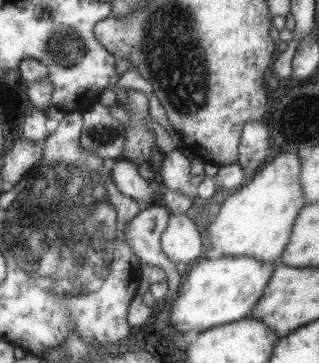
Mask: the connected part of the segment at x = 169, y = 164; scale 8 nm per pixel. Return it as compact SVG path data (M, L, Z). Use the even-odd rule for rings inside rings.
M174 149L168 154L164 153L162 156L163 164L160 172L162 176L160 177L163 178L167 189L191 196L194 188L190 174L191 159L178 149Z

